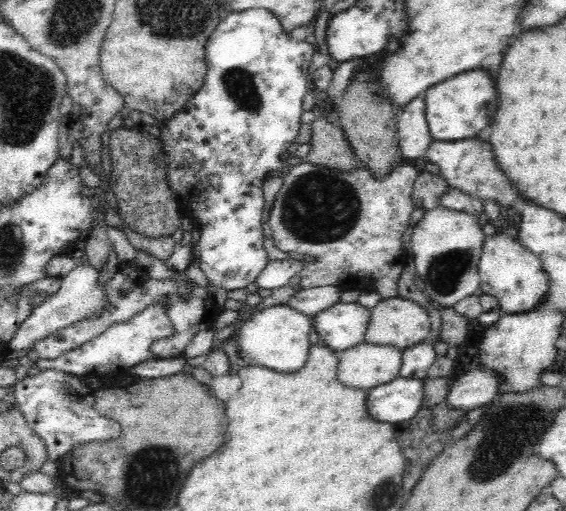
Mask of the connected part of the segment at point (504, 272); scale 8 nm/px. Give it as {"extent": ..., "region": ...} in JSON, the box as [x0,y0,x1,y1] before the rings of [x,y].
{"extent":[479,234,548,313],"region":[[[508,234],[486,238],[479,262],[480,288],[494,296],[503,313],[530,312],[537,308],[548,292],[548,273],[538,256],[514,242]]]}

